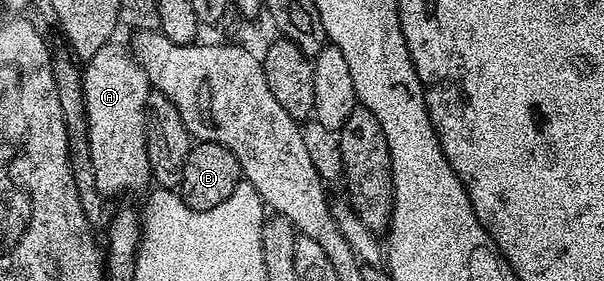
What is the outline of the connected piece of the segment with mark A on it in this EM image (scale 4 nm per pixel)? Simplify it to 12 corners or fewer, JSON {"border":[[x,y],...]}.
{"border":[[110,41],[81,83],[95,185],[151,183],[149,74]]}

